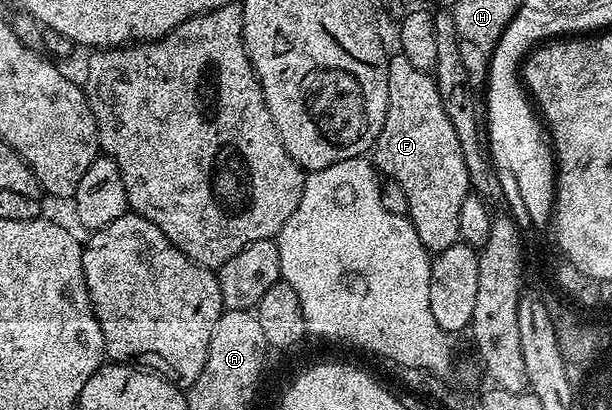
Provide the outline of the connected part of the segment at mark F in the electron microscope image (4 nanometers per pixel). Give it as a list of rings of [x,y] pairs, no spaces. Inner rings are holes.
[[[400,54],[390,56],[388,110],[372,160],[383,177],[395,180],[404,190],[409,218],[427,252],[447,252],[459,243],[460,205],[472,192],[460,141],[445,113],[434,76],[416,70]]]

